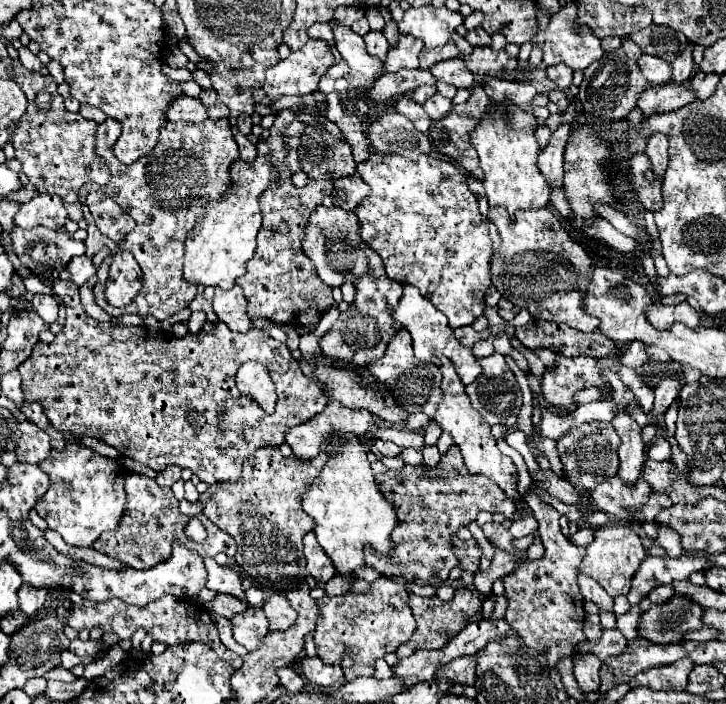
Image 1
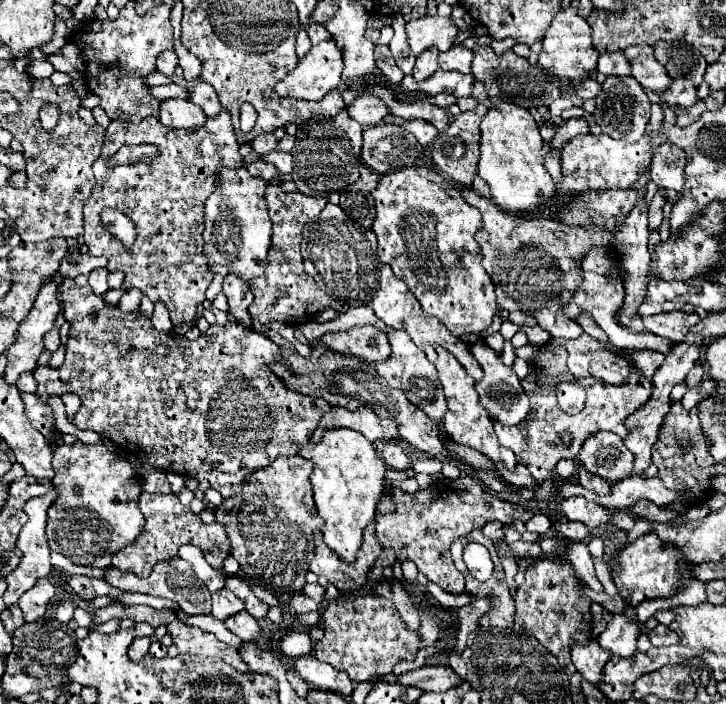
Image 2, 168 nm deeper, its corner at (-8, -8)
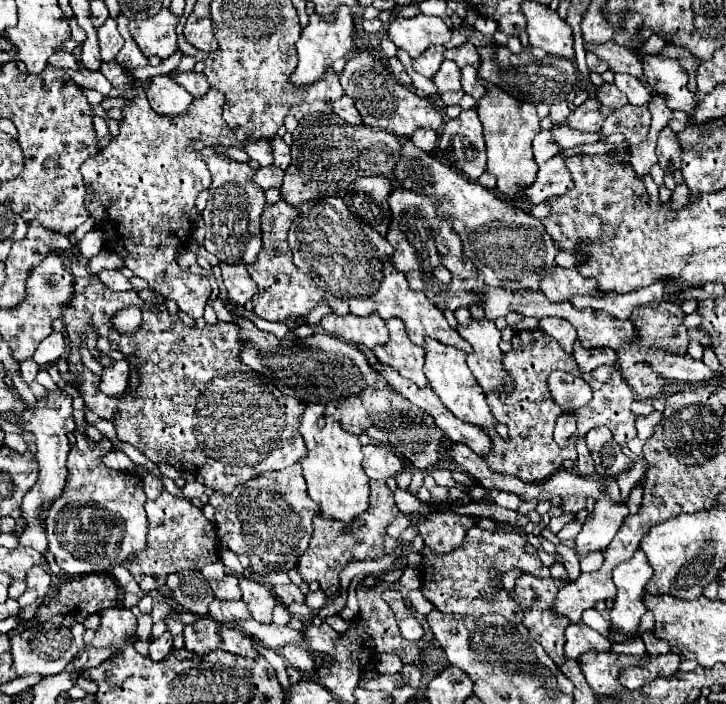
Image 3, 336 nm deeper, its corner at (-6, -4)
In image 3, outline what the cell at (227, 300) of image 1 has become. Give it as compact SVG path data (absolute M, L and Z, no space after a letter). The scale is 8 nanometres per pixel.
M220 264L222 268L222 280L228 288L228 298L236 306L244 306L254 294L256 294L256 284L252 282L248 270L244 264Z

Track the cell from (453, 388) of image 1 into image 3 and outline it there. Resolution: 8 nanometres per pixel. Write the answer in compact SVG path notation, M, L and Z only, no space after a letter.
M424 338L424 350L426 350L426 364L424 364L424 374L434 390L434 394L440 398L440 402L460 420L476 424L476 426L496 426L496 420L490 412L490 406L486 402L484 392L480 390L480 384L476 382L474 374L466 366L466 354L460 352L454 346L440 344L434 338Z

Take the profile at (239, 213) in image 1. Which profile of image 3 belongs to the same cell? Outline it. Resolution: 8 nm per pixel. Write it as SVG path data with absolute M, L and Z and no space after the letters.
M210 156L206 164L212 174L212 184L210 184L210 200L202 214L206 222L204 248L210 254L218 256L220 262L252 264L256 262L256 256L262 246L260 218L266 206L264 190L260 190L260 186L252 180L256 170L250 164L240 164L220 156Z

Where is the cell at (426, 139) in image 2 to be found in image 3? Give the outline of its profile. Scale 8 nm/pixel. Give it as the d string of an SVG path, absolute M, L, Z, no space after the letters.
M418 128L414 134L412 134L412 140L418 148L422 148L424 152L434 152L436 150L436 140L438 140L438 134L434 130L426 130L426 128Z

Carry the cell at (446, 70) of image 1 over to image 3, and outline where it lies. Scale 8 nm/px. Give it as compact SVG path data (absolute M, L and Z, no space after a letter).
M444 60L440 70L436 72L436 76L432 78L438 92L446 92L446 90L460 90L460 68L456 66L456 62L452 60Z

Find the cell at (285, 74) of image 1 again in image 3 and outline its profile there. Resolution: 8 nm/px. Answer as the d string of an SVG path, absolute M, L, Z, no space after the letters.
M340 6L340 10L336 10L336 14L332 18L320 18L320 14L310 14L310 22L308 26L302 30L302 36L296 42L296 52L298 52L298 66L294 70L294 74L290 76L290 82L296 86L302 84L312 84L316 80L320 80L320 76L324 74L326 68L330 68L334 64L334 60L346 56L354 44L354 18L352 18L352 10L348 10L348 6Z

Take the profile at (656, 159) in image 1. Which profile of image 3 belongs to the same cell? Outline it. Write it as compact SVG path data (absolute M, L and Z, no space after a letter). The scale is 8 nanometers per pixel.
M666 126L664 130L660 130L660 134L658 134L656 156L658 156L658 164L660 164L668 174L678 172L680 166L682 166L680 144L678 144L676 132L672 132L668 126Z

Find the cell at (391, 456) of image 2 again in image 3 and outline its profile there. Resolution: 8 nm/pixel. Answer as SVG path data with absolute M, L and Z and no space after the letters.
M368 444L362 448L362 452L362 468L370 480L394 478L402 470L400 458L394 454L392 448L384 444Z

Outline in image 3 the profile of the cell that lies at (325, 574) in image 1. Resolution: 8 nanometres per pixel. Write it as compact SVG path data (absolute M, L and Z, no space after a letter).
M372 480L370 482L370 500L368 500L368 510L352 522L354 526L344 526L344 522L332 522L332 518L314 518L314 534L310 540L308 550L298 558L298 572L306 584L310 582L320 582L322 592L326 596L334 596L338 590L338 574L340 570L352 562L352 560L376 560L384 554L384 534L386 526L398 516L398 508L394 504L394 494L386 486L384 480Z

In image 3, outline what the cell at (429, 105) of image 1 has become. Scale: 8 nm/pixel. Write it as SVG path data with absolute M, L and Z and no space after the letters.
M360 52L346 62L340 74L340 86L344 94L354 100L354 106L360 112L362 124L370 128L380 128L396 136L410 136L418 128L438 130L444 122L442 114L432 106L428 98L420 98L412 90L392 80L392 74L386 70L386 64L380 58L374 58L370 52Z

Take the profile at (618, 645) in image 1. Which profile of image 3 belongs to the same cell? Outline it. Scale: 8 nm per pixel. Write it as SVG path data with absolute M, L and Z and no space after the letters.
M636 550L636 554L628 562L622 562L612 572L618 596L614 608L610 610L610 622L620 630L620 632L612 630L610 636L612 642L626 640L624 634L636 634L640 616L646 612L642 604L642 594L648 580L652 578L652 572L654 570L648 564L648 558L642 550Z

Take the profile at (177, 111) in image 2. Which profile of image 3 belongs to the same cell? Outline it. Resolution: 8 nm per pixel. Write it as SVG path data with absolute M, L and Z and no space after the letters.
M154 76L148 78L146 96L150 106L162 116L180 116L188 112L192 96L176 84L170 76Z

